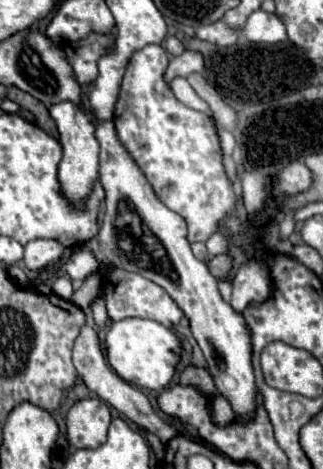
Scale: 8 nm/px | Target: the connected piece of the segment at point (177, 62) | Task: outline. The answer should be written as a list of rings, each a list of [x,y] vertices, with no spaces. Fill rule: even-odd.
[[[185,50],[181,56],[171,58],[169,66],[165,70],[165,82],[169,84],[173,78],[181,76],[187,78],[193,72],[201,72],[203,70],[203,56],[199,52],[189,52]]]

